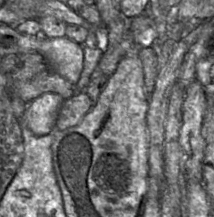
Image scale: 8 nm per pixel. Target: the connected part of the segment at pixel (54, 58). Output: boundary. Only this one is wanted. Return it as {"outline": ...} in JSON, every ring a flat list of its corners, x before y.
{"outline":[[68,37,46,38,40,52,49,66,75,85,83,69,83,46]]}

